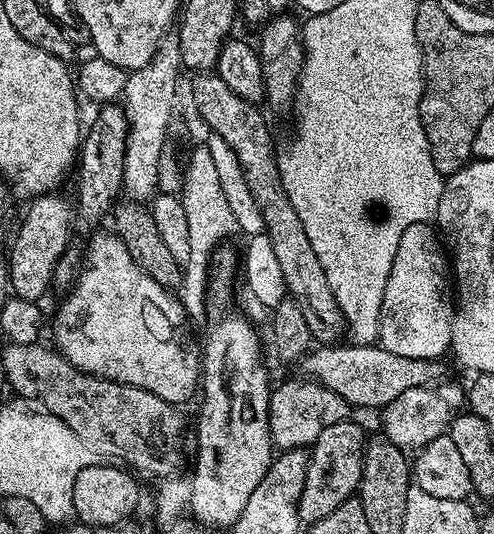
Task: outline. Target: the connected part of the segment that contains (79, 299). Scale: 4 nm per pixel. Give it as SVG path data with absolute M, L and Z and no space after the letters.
M95 232L91 238L91 267L82 271L71 294L63 302L63 347L64 360L73 364L82 374L96 374L110 382L136 386L153 392L172 404L178 398L187 398L201 386L201 346L191 335L189 319L178 297L165 289L153 276L149 276L129 256L129 248L119 239L118 234Z

